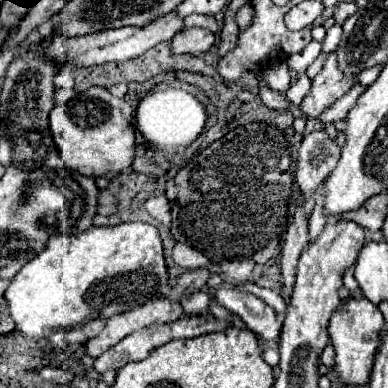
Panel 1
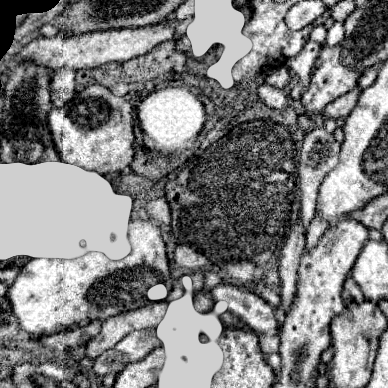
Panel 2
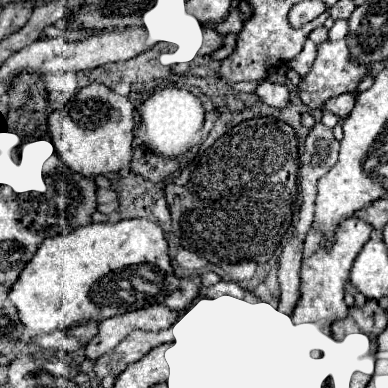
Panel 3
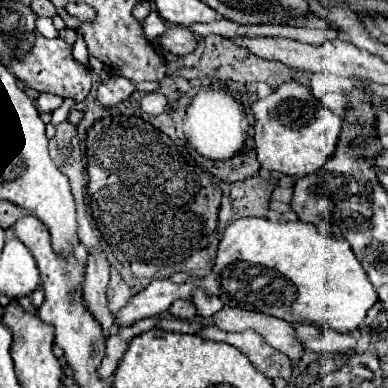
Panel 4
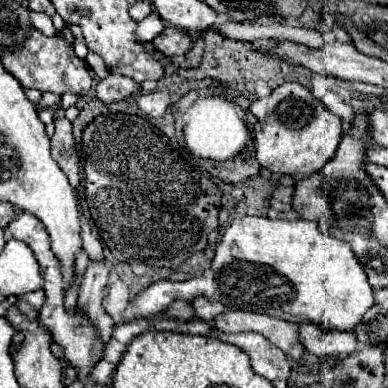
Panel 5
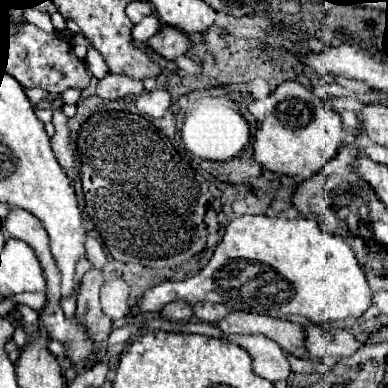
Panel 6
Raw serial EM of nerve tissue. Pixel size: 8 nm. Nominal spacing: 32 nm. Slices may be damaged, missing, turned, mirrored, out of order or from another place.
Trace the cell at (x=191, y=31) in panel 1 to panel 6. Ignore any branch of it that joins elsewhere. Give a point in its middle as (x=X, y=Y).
(x=171, y=42)

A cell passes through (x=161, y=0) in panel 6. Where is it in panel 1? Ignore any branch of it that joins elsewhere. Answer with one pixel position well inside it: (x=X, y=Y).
(x=209, y=0)

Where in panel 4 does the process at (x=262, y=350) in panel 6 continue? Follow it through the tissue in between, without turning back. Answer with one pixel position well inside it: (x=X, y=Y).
(x=270, y=361)

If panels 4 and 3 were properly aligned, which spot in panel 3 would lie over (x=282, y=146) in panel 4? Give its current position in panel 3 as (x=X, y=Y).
(x=105, y=146)

